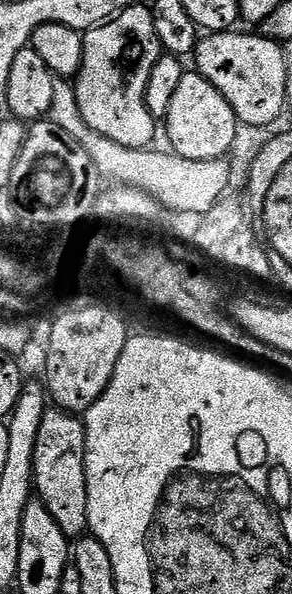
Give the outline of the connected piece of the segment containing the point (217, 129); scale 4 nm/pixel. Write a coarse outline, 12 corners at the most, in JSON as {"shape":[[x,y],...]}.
{"shape":[[184,72],[165,118],[173,153],[226,158],[239,127],[230,103]]}

